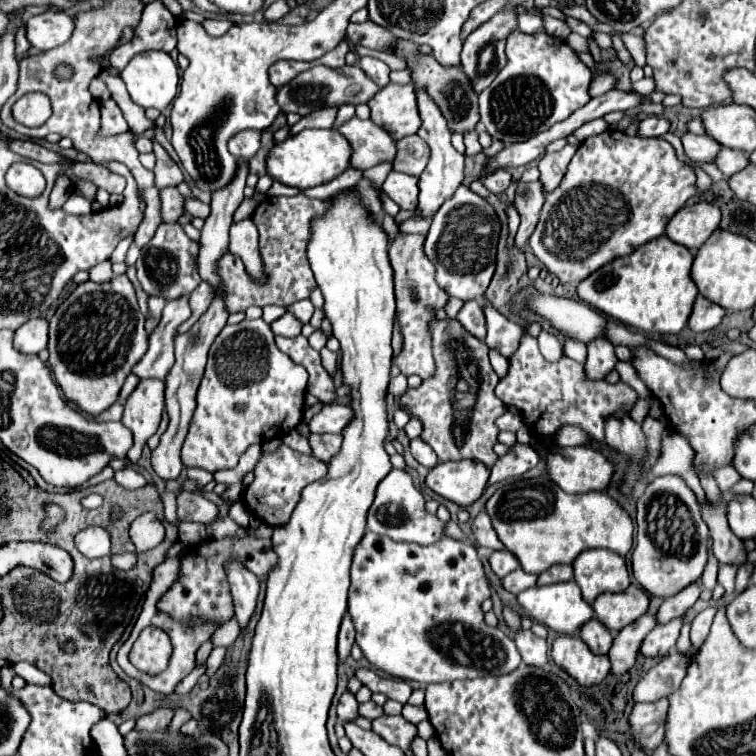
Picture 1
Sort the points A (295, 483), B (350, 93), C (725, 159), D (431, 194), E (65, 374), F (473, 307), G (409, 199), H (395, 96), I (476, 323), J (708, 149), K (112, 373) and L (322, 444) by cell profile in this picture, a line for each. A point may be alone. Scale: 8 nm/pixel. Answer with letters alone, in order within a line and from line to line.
A
B
C
D
E K
F I
G
H
J
L

